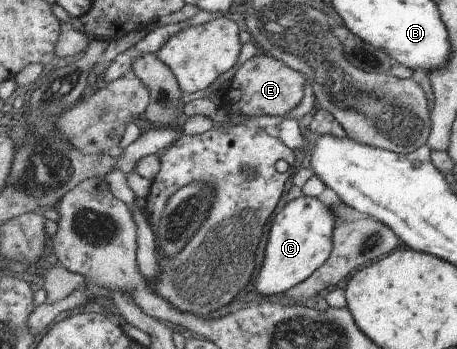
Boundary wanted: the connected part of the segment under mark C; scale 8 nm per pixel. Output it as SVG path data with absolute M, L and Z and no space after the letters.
M302 195L285 202L271 224L266 260L262 272L258 272L258 280L254 280L253 289L262 296L274 296L286 294L308 280L332 256L337 225L334 208L320 198Z

